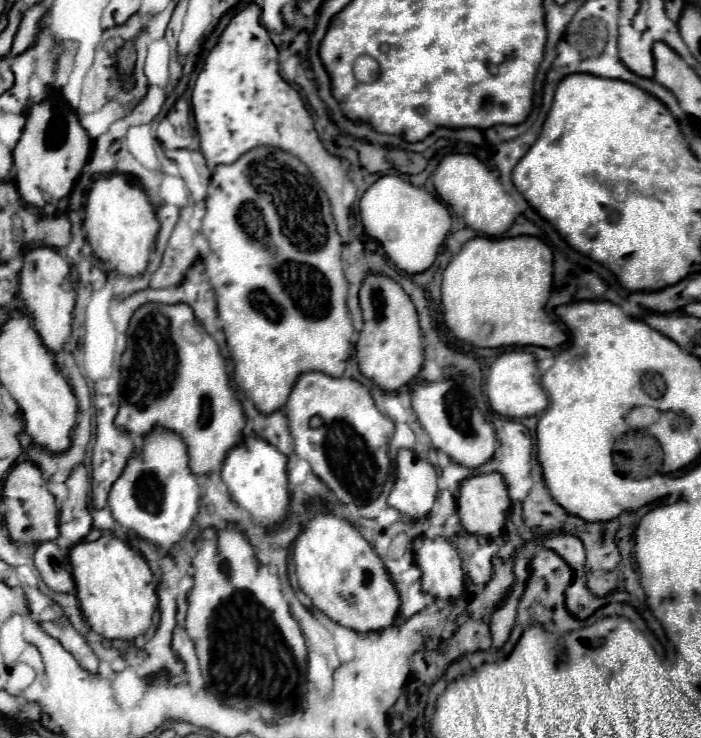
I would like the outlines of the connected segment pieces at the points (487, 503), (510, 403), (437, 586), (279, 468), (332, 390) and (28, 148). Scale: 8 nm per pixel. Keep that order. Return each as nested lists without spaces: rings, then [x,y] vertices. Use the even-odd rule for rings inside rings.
[[[498,472],[478,474],[478,476],[470,476],[470,478],[462,480],[456,502],[458,502],[460,522],[466,528],[466,532],[476,534],[476,536],[486,536],[486,538],[500,536],[508,510],[510,510],[510,498],[508,498],[506,484]]]
[[[510,350],[500,354],[490,366],[490,374],[486,380],[486,394],[492,410],[506,418],[530,418],[548,408],[548,396],[536,376],[538,364],[536,356],[526,350]]]
[[[422,536],[416,548],[416,564],[422,572],[424,592],[450,600],[458,598],[464,588],[464,572],[458,550],[442,536],[426,538]]]
[[[256,434],[244,436],[226,456],[222,464],[222,480],[228,486],[232,498],[248,510],[252,520],[260,526],[278,524],[286,516],[288,508],[288,478],[286,478],[286,456],[274,448],[270,442],[258,438]]]
[[[304,372],[304,374],[300,374],[300,378],[294,384],[294,390],[288,396],[288,402],[284,406],[284,412],[288,418],[290,438],[294,440],[294,452],[300,458],[310,462],[312,472],[322,482],[326,482],[326,486],[330,486],[342,502],[354,502],[354,504],[362,506],[362,504],[368,504],[378,498],[378,494],[382,492],[382,486],[386,482],[388,470],[390,470],[388,438],[394,430],[394,424],[390,418],[386,418],[384,414],[378,412],[372,396],[370,396],[370,390],[366,386],[362,386],[354,378],[332,378],[324,372]],[[312,416],[320,416],[324,424],[318,428],[312,428],[310,426]]]
[[[52,88],[42,102],[30,106],[22,138],[14,148],[16,186],[22,200],[42,208],[48,202],[58,202],[60,198],[68,196],[74,180],[90,156],[90,146],[92,140],[82,128],[78,114],[70,108],[64,96],[54,96]]]

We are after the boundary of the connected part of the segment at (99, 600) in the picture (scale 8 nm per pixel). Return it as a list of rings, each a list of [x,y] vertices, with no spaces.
[[[104,532],[94,542],[82,540],[70,548],[68,562],[76,582],[80,608],[94,632],[108,640],[134,640],[150,628],[158,604],[156,578],[152,584],[152,572],[146,560],[124,540],[116,538],[112,532]]]

